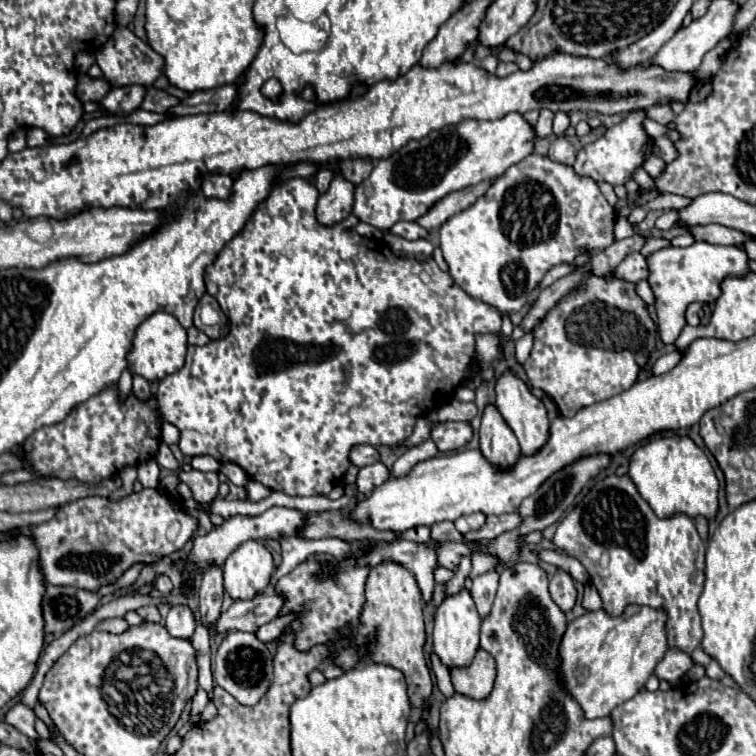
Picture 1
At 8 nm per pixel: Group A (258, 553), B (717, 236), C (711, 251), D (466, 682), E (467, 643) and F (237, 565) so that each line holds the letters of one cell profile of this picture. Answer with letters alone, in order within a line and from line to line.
A F
B
C
D
E

